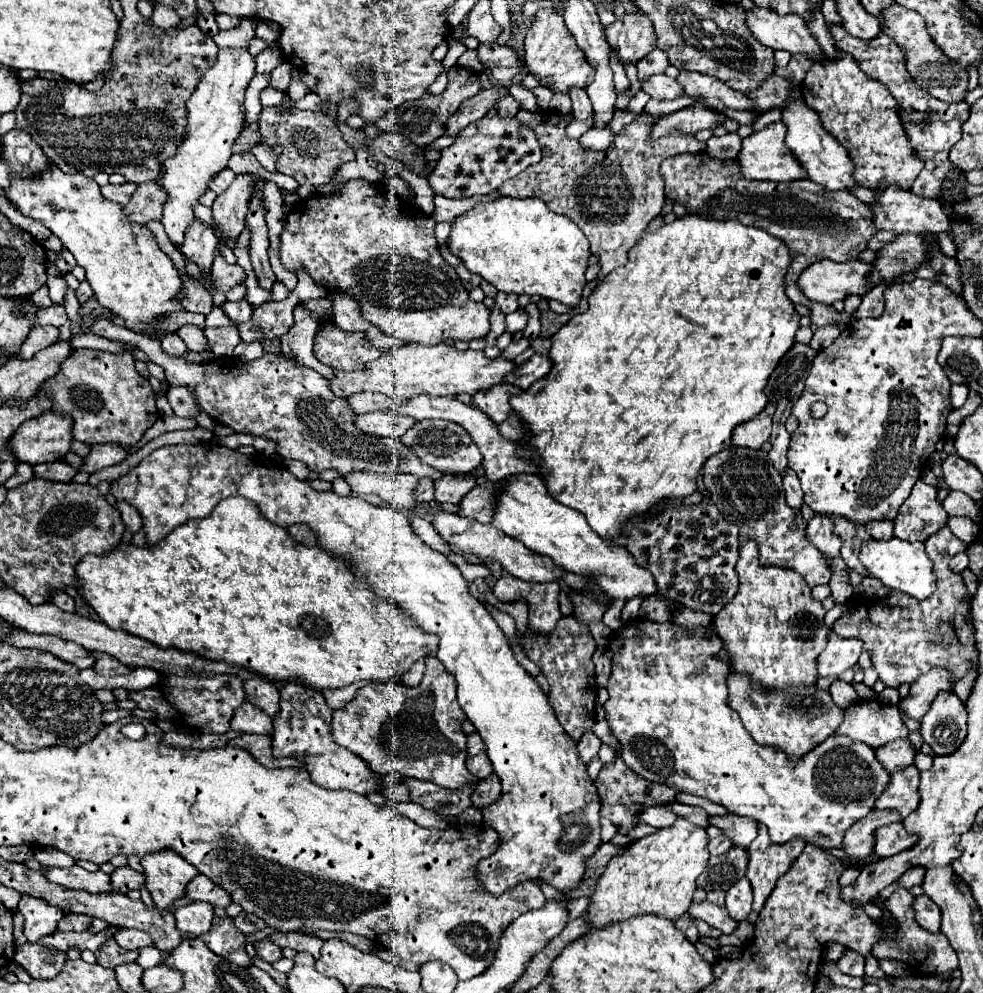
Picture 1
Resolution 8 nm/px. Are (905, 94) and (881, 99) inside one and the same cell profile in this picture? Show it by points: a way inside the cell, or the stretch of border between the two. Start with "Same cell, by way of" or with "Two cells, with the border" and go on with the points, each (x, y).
Two cells, with the border (868, 75), (870, 78), (885, 84), (885, 87), (888, 87), (892, 96), (896, 99), (897, 105), (899, 105), (901, 123), (903, 123)

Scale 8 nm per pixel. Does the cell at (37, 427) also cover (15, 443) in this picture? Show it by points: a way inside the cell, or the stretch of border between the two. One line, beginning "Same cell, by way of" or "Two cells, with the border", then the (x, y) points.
Same cell, by way of (24, 432)

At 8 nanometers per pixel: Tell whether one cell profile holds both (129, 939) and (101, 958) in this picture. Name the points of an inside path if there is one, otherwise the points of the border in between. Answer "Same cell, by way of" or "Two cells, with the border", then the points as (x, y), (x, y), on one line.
Two cells, with the border (115, 939), (115, 941), (118, 943), (118, 946), (121, 946), (122, 948), (124, 948), (124, 950), (139, 951)

